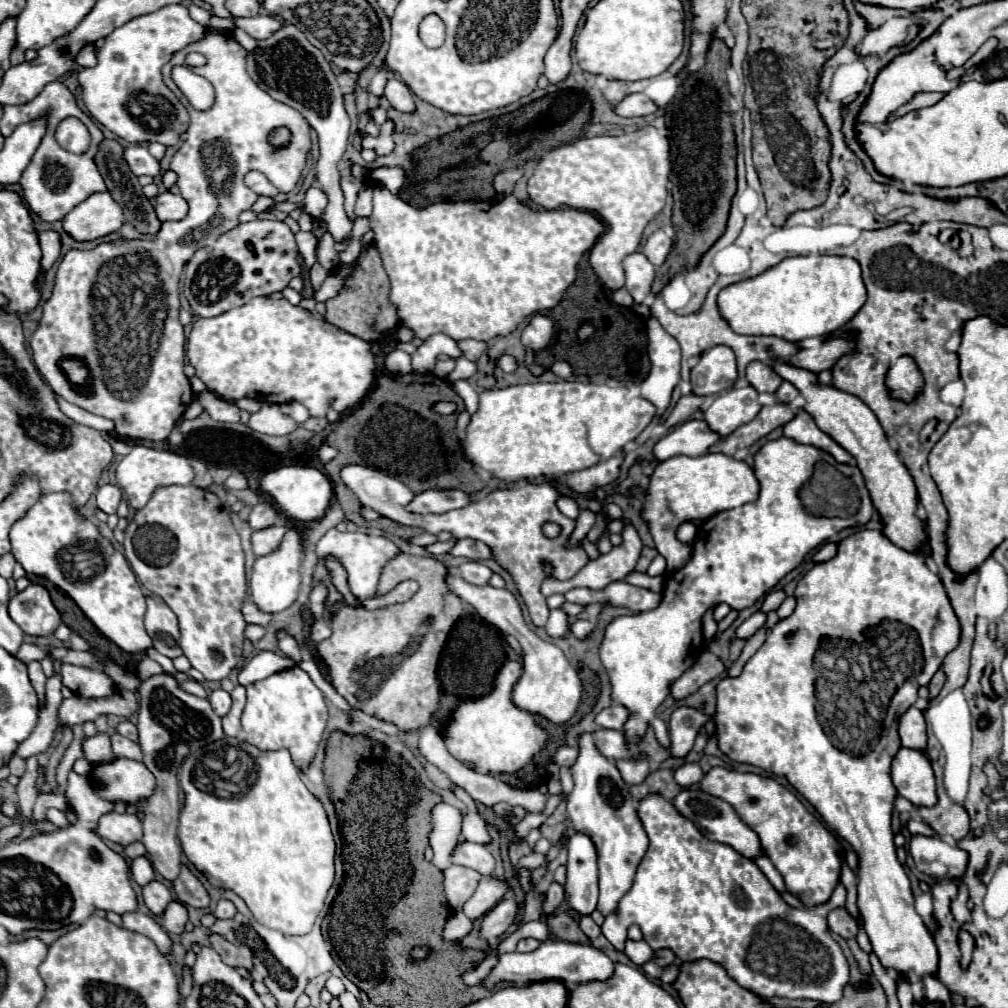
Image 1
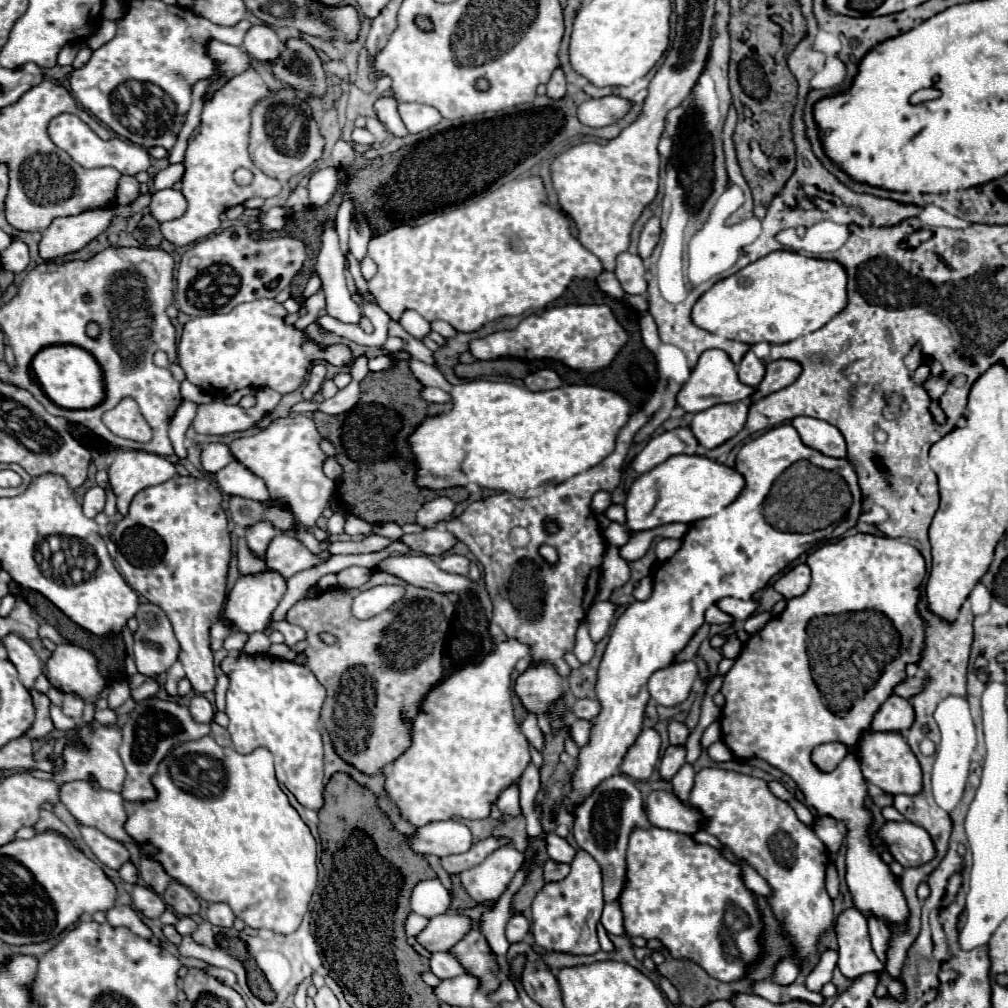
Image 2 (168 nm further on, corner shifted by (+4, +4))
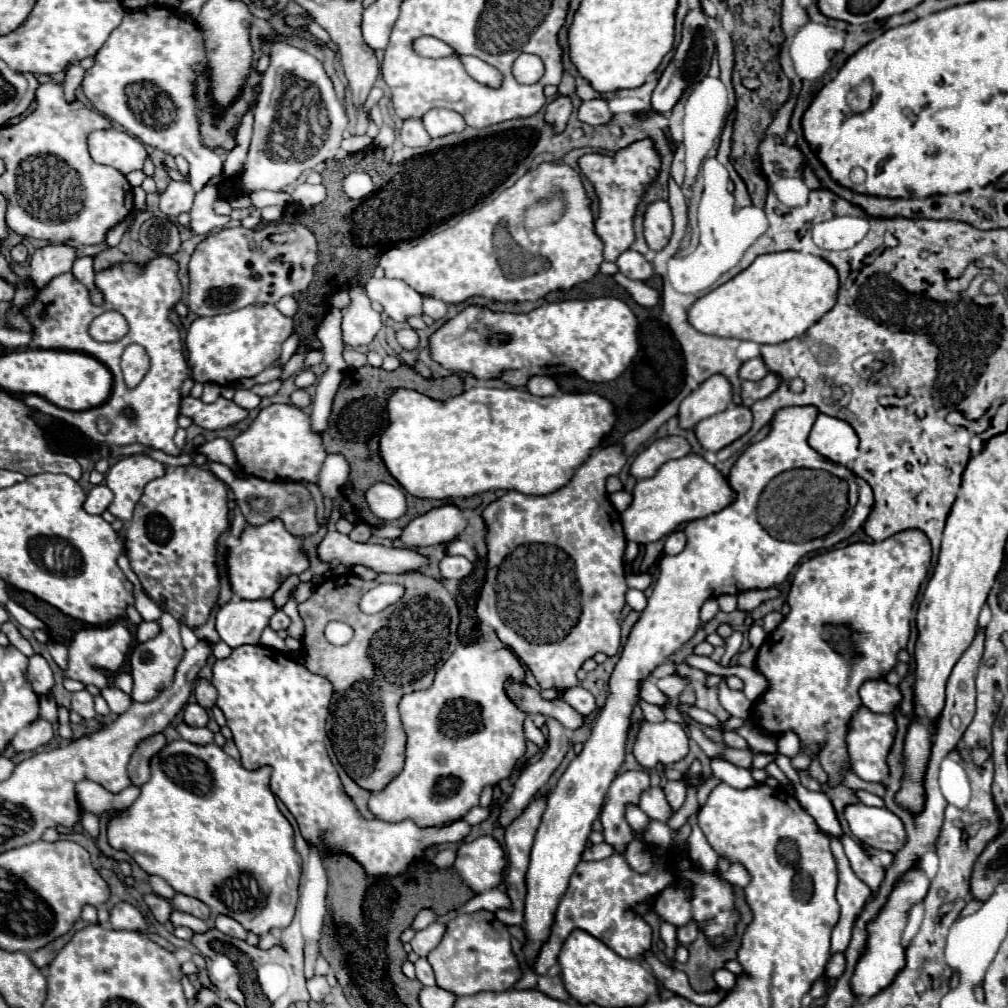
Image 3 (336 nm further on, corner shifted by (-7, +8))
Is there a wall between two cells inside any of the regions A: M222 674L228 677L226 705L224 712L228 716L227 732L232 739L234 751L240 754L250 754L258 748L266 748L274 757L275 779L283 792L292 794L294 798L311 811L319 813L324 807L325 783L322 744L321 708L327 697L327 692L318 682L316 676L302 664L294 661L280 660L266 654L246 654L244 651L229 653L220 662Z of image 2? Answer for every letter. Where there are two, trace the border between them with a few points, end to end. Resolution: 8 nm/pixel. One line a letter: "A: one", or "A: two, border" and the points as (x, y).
A: one

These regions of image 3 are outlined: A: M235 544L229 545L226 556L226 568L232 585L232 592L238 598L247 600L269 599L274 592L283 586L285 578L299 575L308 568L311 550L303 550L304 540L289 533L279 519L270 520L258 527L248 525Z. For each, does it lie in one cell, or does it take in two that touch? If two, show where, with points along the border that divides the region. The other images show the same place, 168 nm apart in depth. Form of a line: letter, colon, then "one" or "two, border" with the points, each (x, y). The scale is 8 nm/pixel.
A: one

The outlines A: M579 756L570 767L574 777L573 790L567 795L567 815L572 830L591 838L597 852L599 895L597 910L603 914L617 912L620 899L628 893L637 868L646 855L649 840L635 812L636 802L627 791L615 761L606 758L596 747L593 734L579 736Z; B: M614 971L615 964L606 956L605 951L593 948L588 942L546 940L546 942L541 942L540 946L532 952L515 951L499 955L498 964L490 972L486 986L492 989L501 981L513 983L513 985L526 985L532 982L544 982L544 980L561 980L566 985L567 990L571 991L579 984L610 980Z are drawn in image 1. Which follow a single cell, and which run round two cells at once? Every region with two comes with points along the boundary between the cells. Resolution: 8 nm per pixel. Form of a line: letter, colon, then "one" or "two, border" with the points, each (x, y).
A: one
B: one

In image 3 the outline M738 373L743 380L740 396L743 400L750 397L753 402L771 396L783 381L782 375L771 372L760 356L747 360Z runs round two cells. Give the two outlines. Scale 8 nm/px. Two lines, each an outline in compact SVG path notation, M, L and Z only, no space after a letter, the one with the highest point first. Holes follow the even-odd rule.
M757 356L757 358L751 358L742 364L738 373L743 381L759 381L763 380L769 371L765 361Z
M769 371L763 380L743 381L740 396L743 400L750 397L753 402L764 400L764 398L771 396L775 390L778 390L778 385L780 385L782 381L782 375Z

